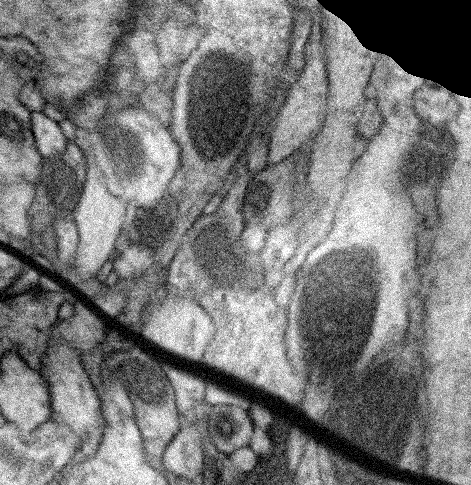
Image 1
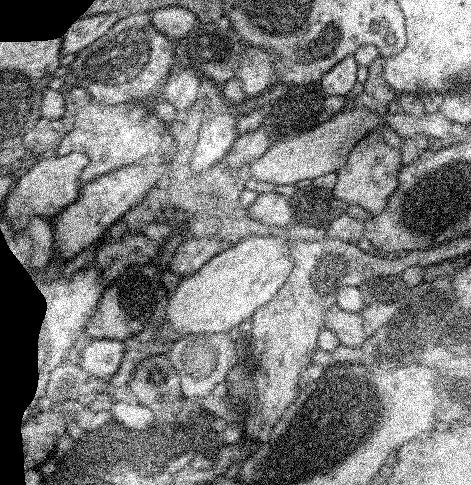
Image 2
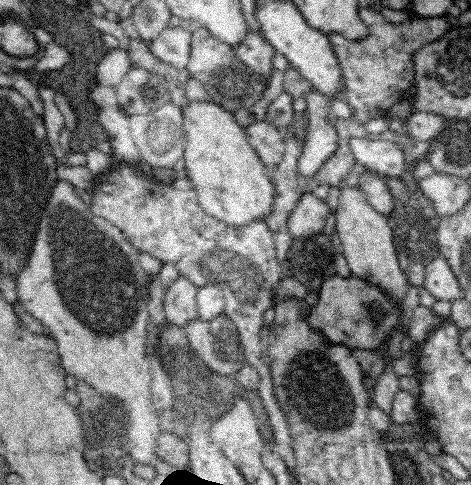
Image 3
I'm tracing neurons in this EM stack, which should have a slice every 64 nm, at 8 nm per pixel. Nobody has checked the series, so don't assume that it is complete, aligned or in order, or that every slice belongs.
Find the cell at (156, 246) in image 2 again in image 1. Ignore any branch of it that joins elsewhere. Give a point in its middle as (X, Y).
(118, 404)

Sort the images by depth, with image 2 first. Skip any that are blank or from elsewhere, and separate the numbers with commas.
2, 3, 1

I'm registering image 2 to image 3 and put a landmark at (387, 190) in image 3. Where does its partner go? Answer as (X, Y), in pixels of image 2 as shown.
(253, 130)

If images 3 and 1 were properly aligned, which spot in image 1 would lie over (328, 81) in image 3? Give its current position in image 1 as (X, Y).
(62, 339)

